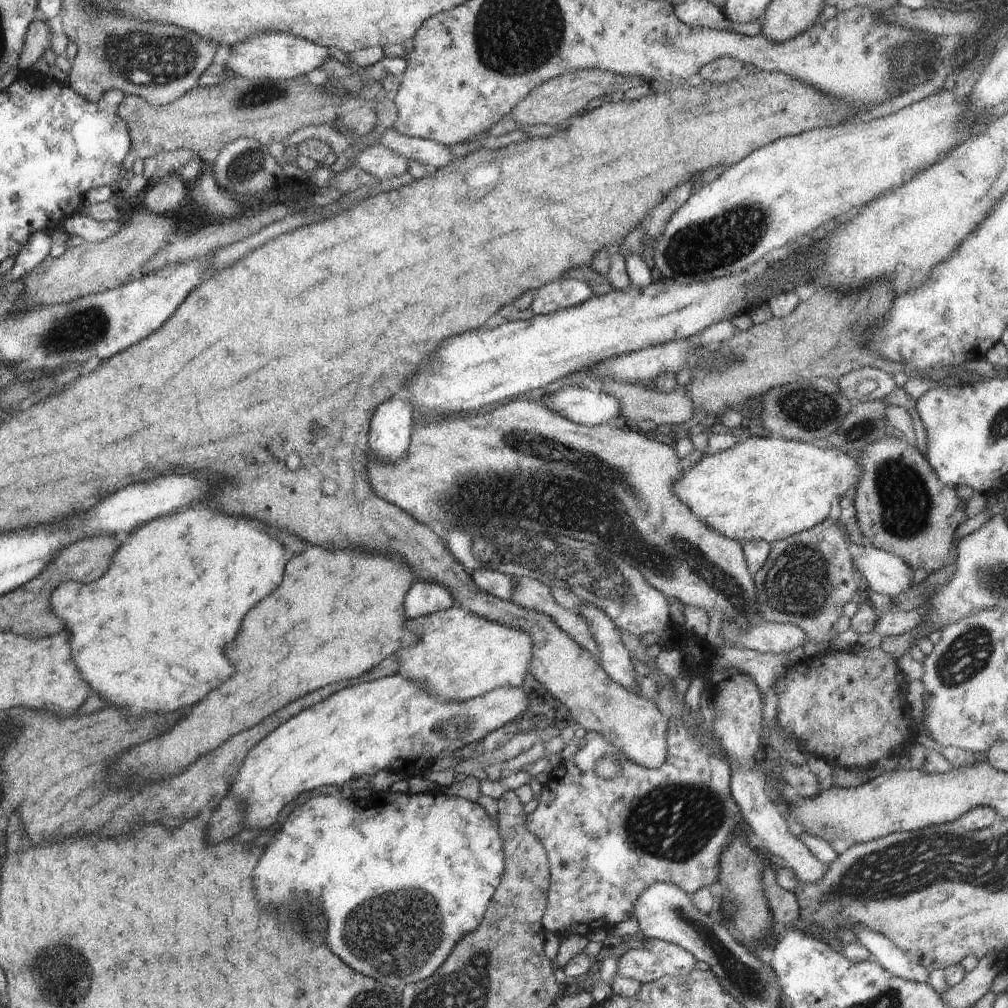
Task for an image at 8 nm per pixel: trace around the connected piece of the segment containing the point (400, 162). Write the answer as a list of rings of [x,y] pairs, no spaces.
[[[374,144],[353,153],[356,166],[378,180],[398,176],[407,178],[408,160],[403,156]]]

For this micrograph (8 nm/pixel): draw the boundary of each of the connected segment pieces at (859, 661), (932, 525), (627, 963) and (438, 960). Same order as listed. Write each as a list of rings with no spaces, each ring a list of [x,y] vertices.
[[[860,645],[831,649],[823,654],[805,657],[791,664],[775,682],[777,696],[776,720],[779,728],[804,754],[823,758],[832,767],[876,766],[884,756],[899,758],[916,745],[920,724],[910,717],[905,700],[907,682],[899,670],[897,656],[881,647],[871,649]]]
[[[885,436],[874,441],[861,450],[856,462],[861,475],[852,499],[857,523],[862,534],[871,541],[871,545],[899,556],[912,569],[923,568],[930,574],[944,568],[948,554],[954,553],[952,535],[967,520],[964,515],[966,502],[958,499],[956,489],[944,486],[924,455],[902,438]]]
[[[641,938],[640,946],[627,949],[617,962],[616,972],[621,977],[646,984],[662,975],[688,974],[697,960],[681,946],[660,939]]]
[[[388,790],[374,796],[372,800],[350,800],[350,798],[342,800],[342,798],[344,797],[340,794],[320,795],[308,799],[304,804],[297,806],[282,823],[282,826],[274,832],[272,840],[268,842],[268,846],[256,866],[256,872],[254,872],[254,894],[256,894],[258,906],[278,908],[278,906],[284,906],[284,904],[290,904],[296,900],[306,902],[306,894],[308,894],[314,900],[322,902],[322,914],[328,922],[326,944],[328,944],[330,952],[334,952],[350,968],[354,968],[356,972],[370,976],[378,982],[384,982],[392,988],[400,988],[400,986],[406,986],[406,984],[412,984],[418,980],[426,980],[442,966],[442,962],[448,958],[448,954],[452,952],[452,948],[456,946],[458,940],[462,940],[464,934],[470,934],[478,928],[500,882],[505,856],[497,820],[492,821],[484,808],[476,803],[471,803],[469,799],[446,797],[440,793],[412,794],[410,792],[395,793]]]

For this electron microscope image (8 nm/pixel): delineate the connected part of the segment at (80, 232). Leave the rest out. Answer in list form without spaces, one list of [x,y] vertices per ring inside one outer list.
[[[74,212],[64,222],[62,228],[71,236],[80,236],[84,242],[102,242],[112,238],[122,228],[122,222],[119,220],[98,222],[93,218]]]

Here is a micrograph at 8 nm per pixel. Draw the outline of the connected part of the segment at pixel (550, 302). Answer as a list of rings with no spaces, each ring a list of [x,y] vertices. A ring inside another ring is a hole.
[[[562,276],[535,289],[531,307],[535,315],[549,315],[578,306],[593,296],[588,283]]]

